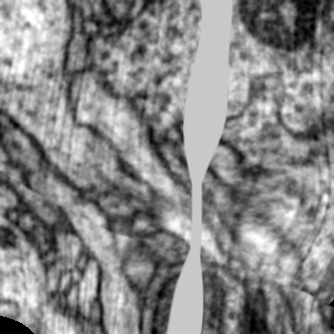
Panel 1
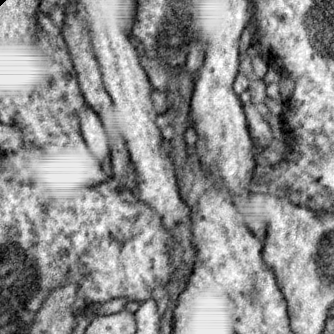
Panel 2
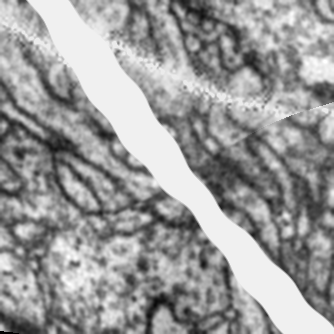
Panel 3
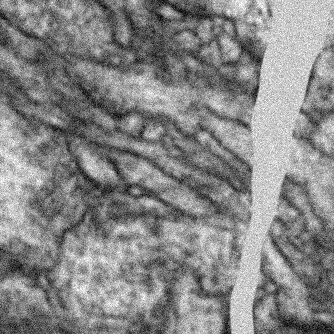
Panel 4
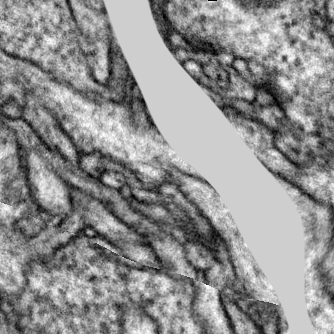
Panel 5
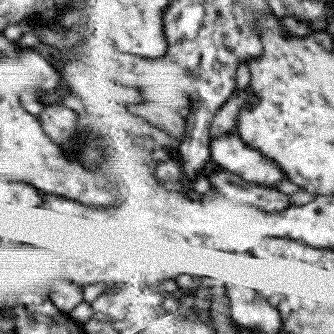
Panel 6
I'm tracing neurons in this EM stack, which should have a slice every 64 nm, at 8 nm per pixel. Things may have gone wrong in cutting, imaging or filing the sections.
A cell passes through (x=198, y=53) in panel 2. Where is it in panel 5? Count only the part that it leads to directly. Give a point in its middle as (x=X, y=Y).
(x=98, y=56)

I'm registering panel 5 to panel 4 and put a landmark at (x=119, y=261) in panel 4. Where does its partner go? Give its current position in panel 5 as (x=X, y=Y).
(x=86, y=300)

